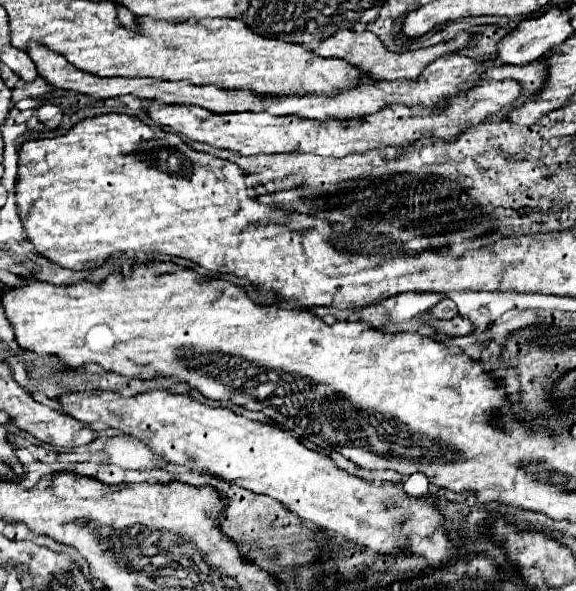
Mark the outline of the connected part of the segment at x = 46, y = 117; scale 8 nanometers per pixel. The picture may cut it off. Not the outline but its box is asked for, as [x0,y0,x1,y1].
[37,103,63,129]

